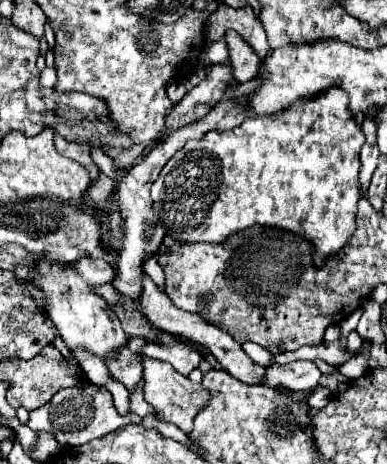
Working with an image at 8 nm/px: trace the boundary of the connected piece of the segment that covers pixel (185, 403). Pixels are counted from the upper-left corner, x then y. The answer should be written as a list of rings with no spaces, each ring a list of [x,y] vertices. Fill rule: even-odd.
[[[132,336],[128,340],[128,348],[132,350],[132,354],[136,354],[136,356],[142,358],[142,366],[144,366],[144,374],[142,374],[142,380],[144,380],[144,398],[156,408],[158,418],[176,424],[178,428],[182,428],[188,434],[192,430],[194,416],[208,402],[208,392],[204,392],[202,384],[194,384],[190,378],[184,378],[182,374],[178,374],[176,370],[172,370],[170,364],[164,364],[160,360],[152,360],[152,358],[142,356],[144,344],[148,344],[148,340],[142,338],[142,336]]]

